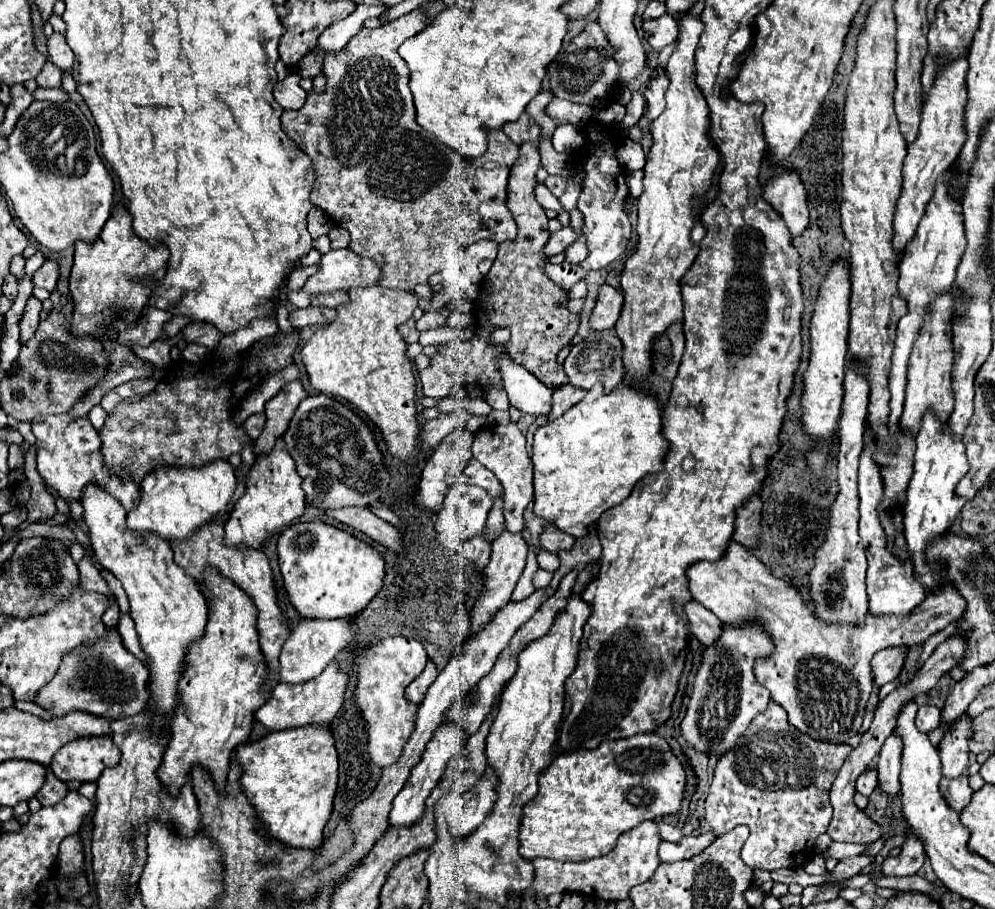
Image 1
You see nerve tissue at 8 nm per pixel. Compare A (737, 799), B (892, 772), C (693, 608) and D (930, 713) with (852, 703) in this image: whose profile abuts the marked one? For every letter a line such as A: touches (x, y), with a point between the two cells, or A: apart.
A: touches (801, 731)
B: apart
C: touches (709, 610)
D: apart

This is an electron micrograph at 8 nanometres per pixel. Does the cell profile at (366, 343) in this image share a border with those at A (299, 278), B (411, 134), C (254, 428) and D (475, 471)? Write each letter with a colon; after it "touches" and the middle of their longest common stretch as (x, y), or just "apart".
A: apart
B: touches (394, 288)
C: apart
D: apart

